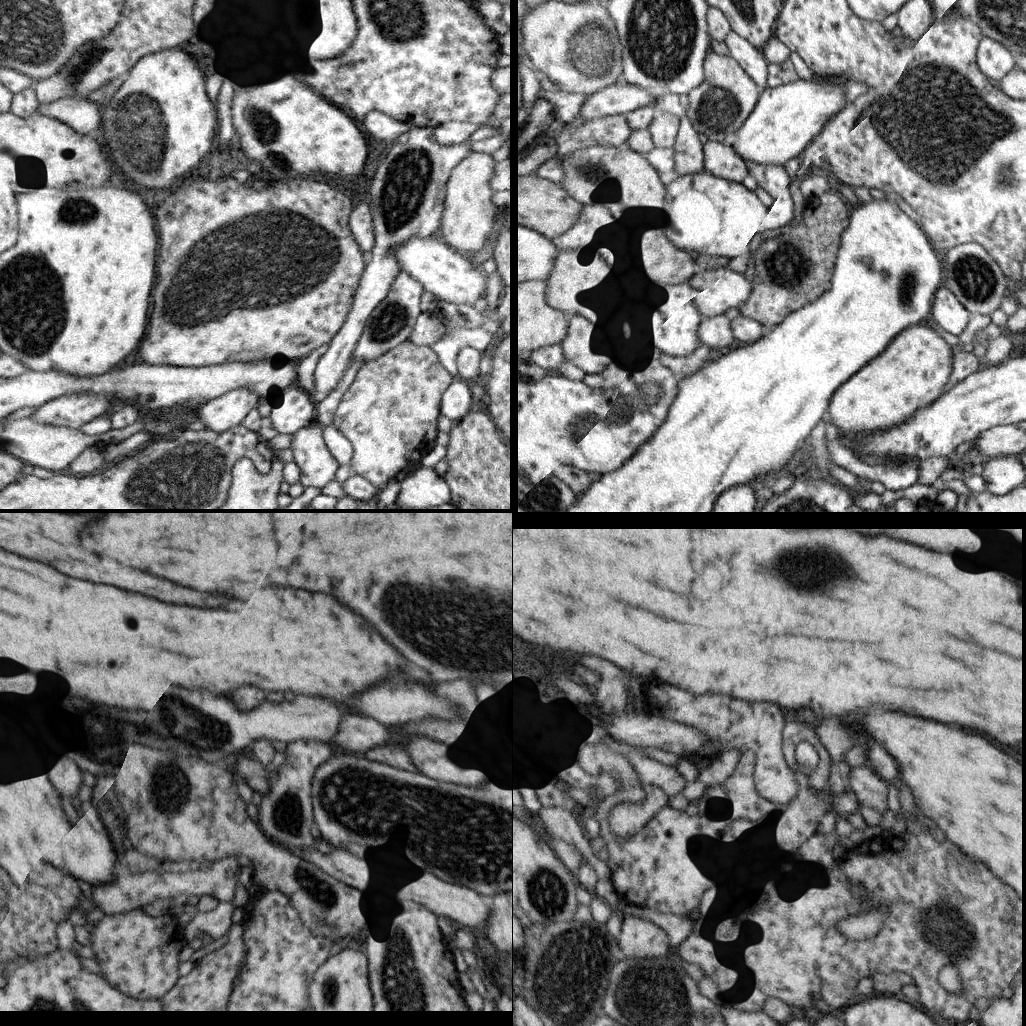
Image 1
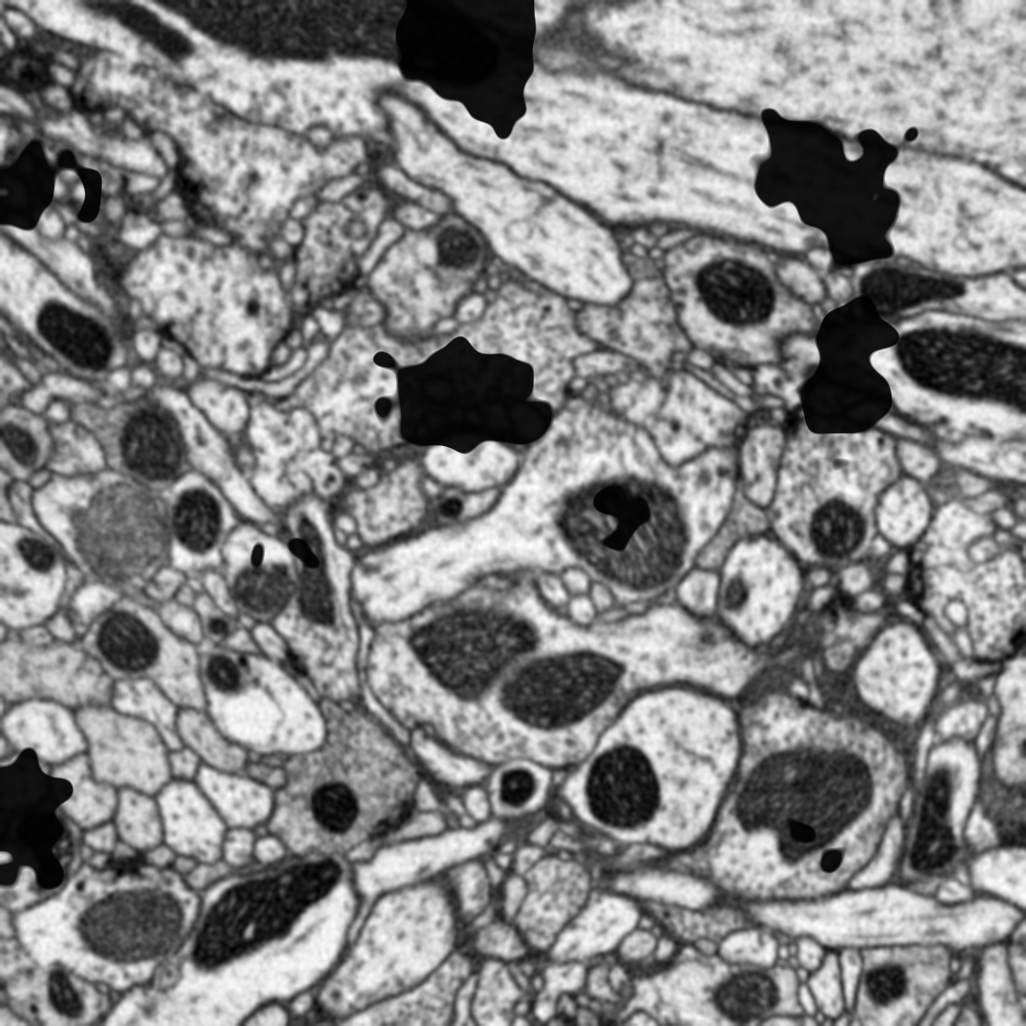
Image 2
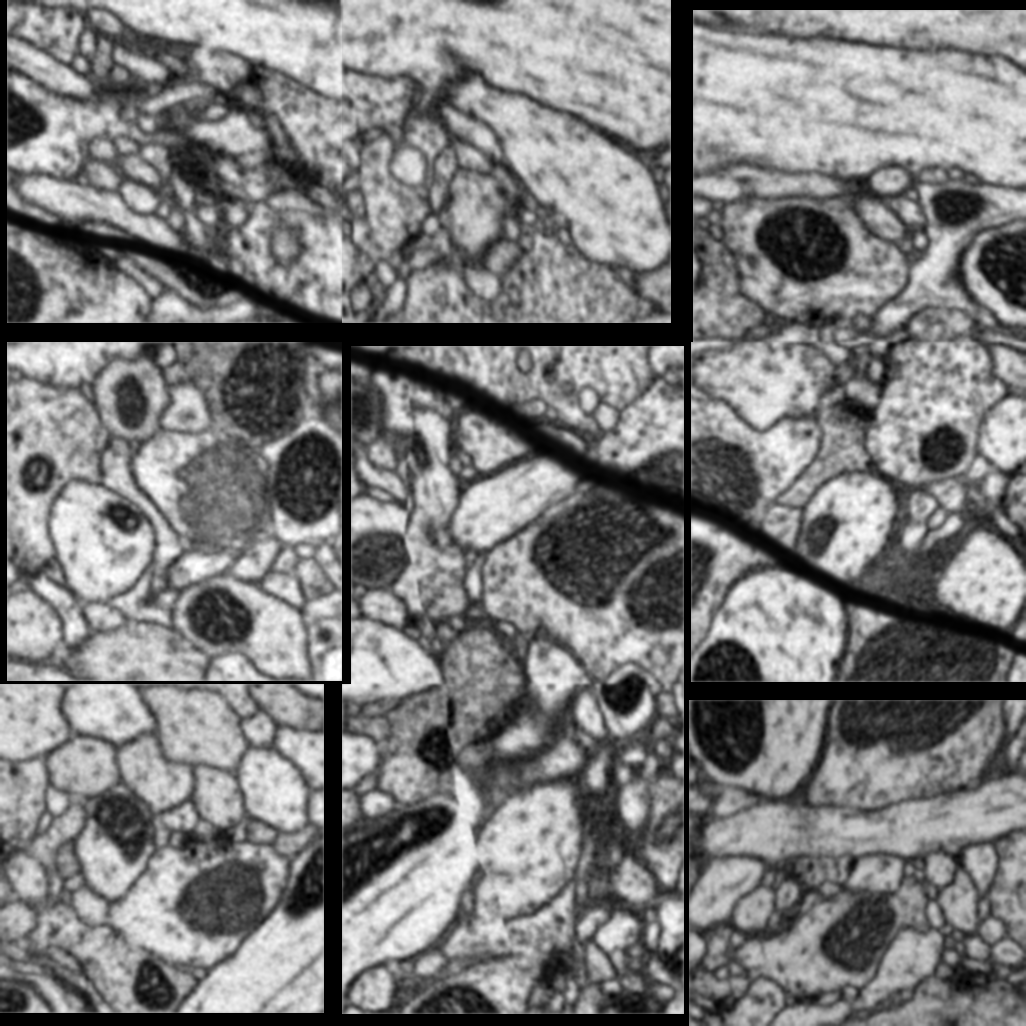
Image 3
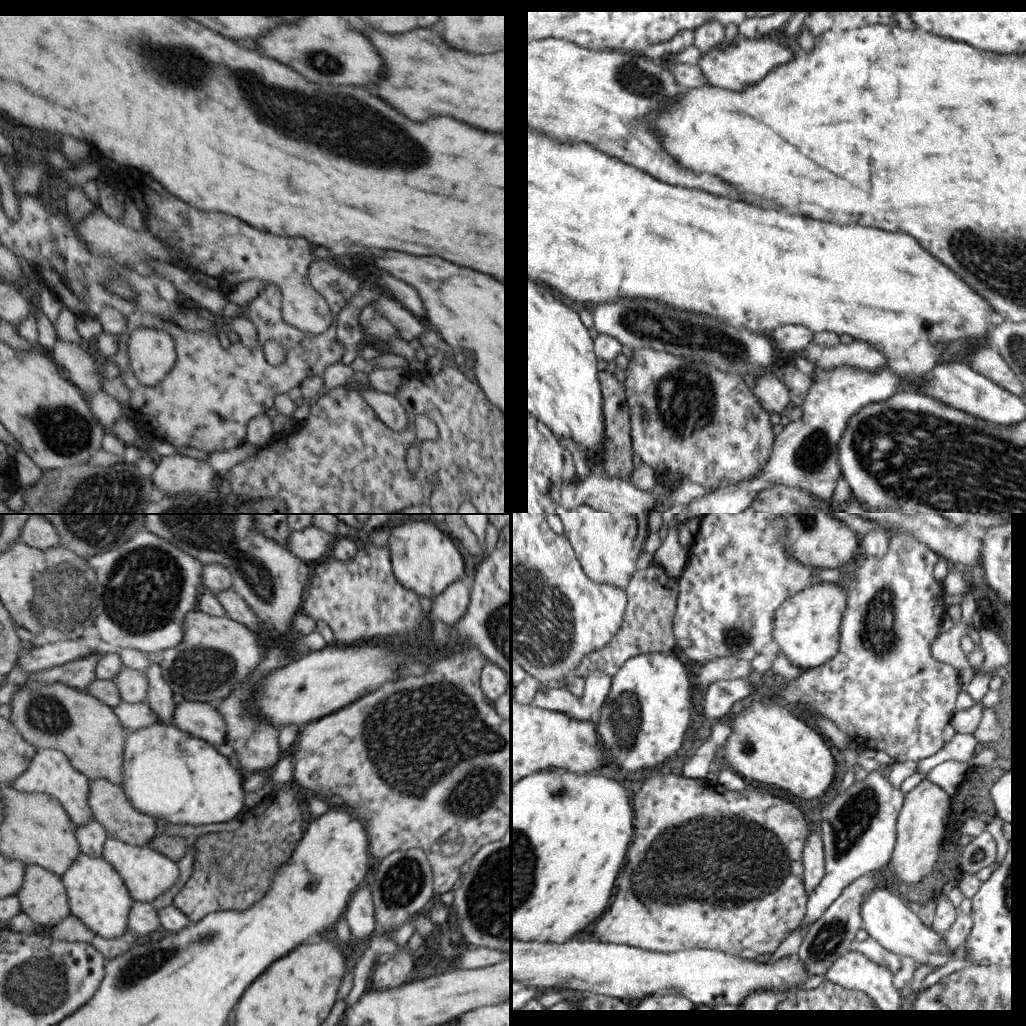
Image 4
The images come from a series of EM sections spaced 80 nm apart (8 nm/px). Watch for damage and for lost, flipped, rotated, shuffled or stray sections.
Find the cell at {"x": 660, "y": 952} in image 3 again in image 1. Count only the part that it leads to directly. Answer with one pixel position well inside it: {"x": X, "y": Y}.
{"x": 1003, "y": 474}

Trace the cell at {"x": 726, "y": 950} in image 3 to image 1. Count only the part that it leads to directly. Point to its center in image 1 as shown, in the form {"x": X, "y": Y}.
{"x": 0, "y": 470}

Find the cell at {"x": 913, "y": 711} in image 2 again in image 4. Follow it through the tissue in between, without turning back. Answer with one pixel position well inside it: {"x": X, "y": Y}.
{"x": 769, "y": 747}

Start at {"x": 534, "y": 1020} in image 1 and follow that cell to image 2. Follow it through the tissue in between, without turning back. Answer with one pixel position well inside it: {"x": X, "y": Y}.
{"x": 80, "y": 453}

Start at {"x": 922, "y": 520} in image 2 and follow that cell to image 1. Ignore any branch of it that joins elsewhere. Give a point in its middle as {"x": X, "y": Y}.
{"x": 340, "y": 991}

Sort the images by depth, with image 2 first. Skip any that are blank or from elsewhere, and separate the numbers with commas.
2, 3, 4, 1

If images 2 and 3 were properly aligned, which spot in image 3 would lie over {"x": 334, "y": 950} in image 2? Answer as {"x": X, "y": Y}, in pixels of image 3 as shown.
{"x": 443, "y": 904}

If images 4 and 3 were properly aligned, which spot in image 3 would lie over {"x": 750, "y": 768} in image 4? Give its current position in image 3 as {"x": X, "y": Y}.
{"x": 937, "y": 596}

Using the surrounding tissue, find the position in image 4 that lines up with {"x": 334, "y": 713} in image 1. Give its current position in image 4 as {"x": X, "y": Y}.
{"x": 892, "y": 353}

